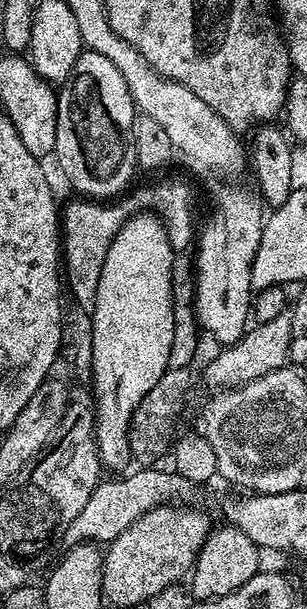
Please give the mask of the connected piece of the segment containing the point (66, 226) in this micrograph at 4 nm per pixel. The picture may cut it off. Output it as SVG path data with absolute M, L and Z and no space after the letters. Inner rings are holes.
M156 181L153 185L144 185L141 189L133 188L127 195L111 203L94 199L76 199L63 208L61 222L61 252L66 276L66 285L70 287L73 302L81 309L91 312L97 301L98 278L106 261L110 243L117 237L118 231L128 220L145 207L158 214L167 227L167 238L173 252L187 252L196 237L194 223L194 205L192 189L184 181ZM132 193L132 194L131 194ZM129 196L129 197L128 197ZM121 200L121 201L120 201Z

